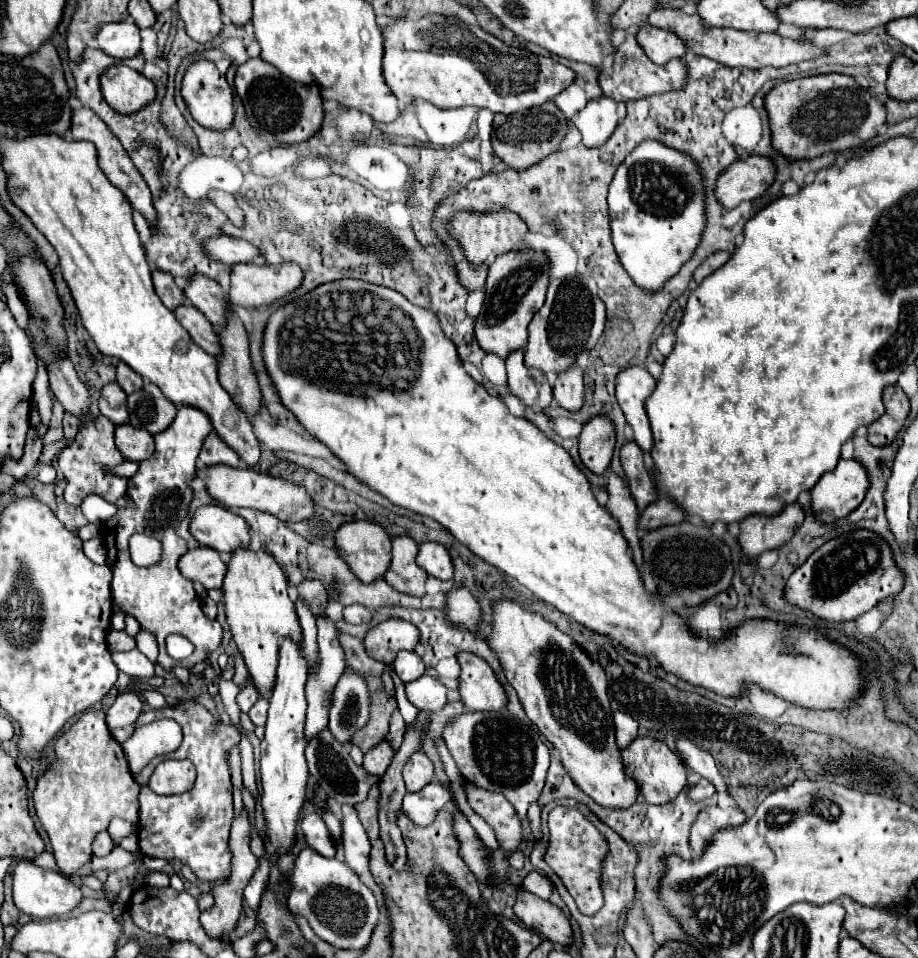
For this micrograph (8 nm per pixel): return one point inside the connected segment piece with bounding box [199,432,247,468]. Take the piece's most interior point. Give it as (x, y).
(215, 451)

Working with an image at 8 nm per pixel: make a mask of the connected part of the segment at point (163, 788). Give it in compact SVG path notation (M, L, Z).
M165 760L155 768L149 786L157 794L181 794L195 782L195 768L189 760Z

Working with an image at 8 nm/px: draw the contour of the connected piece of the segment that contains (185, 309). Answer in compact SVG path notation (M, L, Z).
M191 304L187 306L179 306L175 312L175 318L179 320L179 324L191 334L191 338L213 358L221 356L221 342L219 342L219 334L213 330L211 322Z

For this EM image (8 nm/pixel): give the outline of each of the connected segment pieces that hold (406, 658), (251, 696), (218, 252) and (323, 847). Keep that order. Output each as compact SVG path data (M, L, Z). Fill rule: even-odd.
M403 650L397 654L397 658L393 662L393 670L407 684L407 682L413 682L425 674L425 664L415 652Z
M249 677L245 688L241 690L237 696L237 704L241 712L248 713L258 699L259 693L255 689L254 684Z
M215 236L205 244L205 252L209 254L209 258L219 260L227 266L239 264L239 262L253 262L255 258L259 258L259 248L249 244L247 240L241 238L233 238L233 236Z
M317 810L309 812L301 818L301 832L307 838L307 846L311 846L313 850L317 850L319 854L323 854L327 858L335 856L335 842Z

